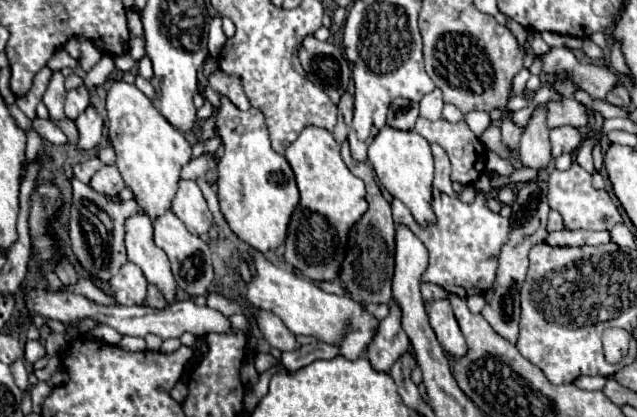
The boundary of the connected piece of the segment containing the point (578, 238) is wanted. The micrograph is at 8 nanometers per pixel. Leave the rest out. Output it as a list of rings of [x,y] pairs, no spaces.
[[[558,230],[552,232],[546,242],[550,246],[596,246],[610,242],[608,232],[590,232],[590,230]]]

